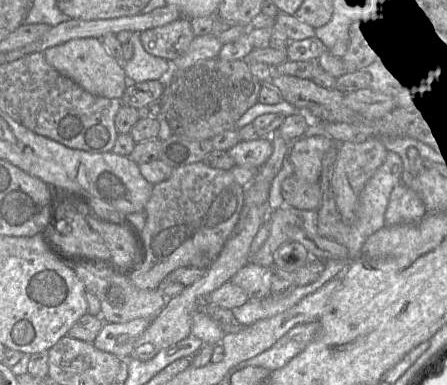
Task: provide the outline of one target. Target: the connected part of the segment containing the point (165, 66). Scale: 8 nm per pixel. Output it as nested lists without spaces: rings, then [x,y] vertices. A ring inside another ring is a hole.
[[[139,32],[132,33],[130,43],[134,48],[134,55],[129,61],[123,59],[123,69],[127,77],[141,83],[150,80],[164,81],[169,76],[171,62],[146,52]]]

